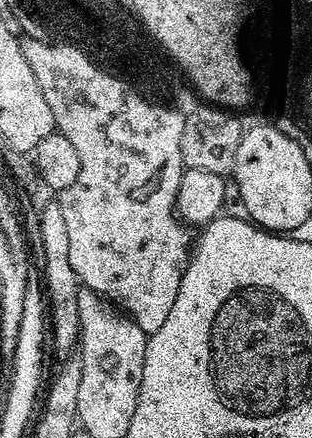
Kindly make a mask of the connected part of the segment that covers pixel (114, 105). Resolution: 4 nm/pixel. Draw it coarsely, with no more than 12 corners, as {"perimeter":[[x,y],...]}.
{"perimeter":[[22,51],[80,155],[85,289],[147,336],[192,253],[188,107],[157,53]]}

